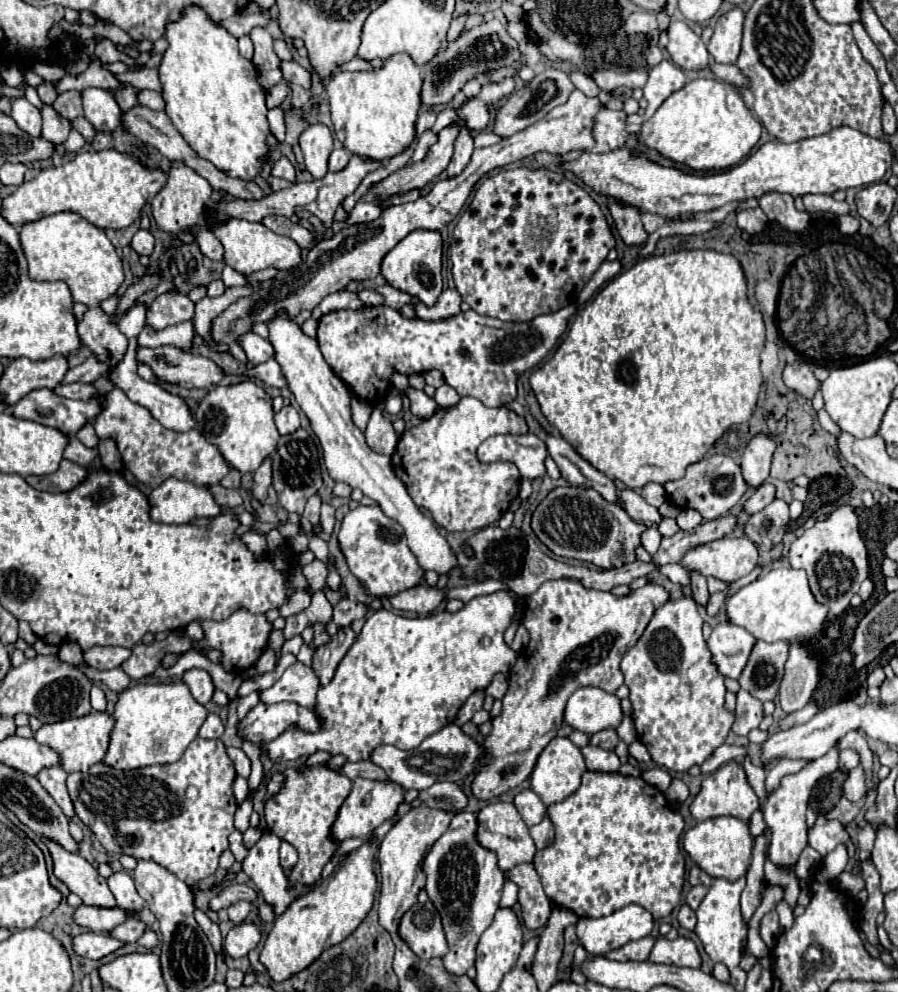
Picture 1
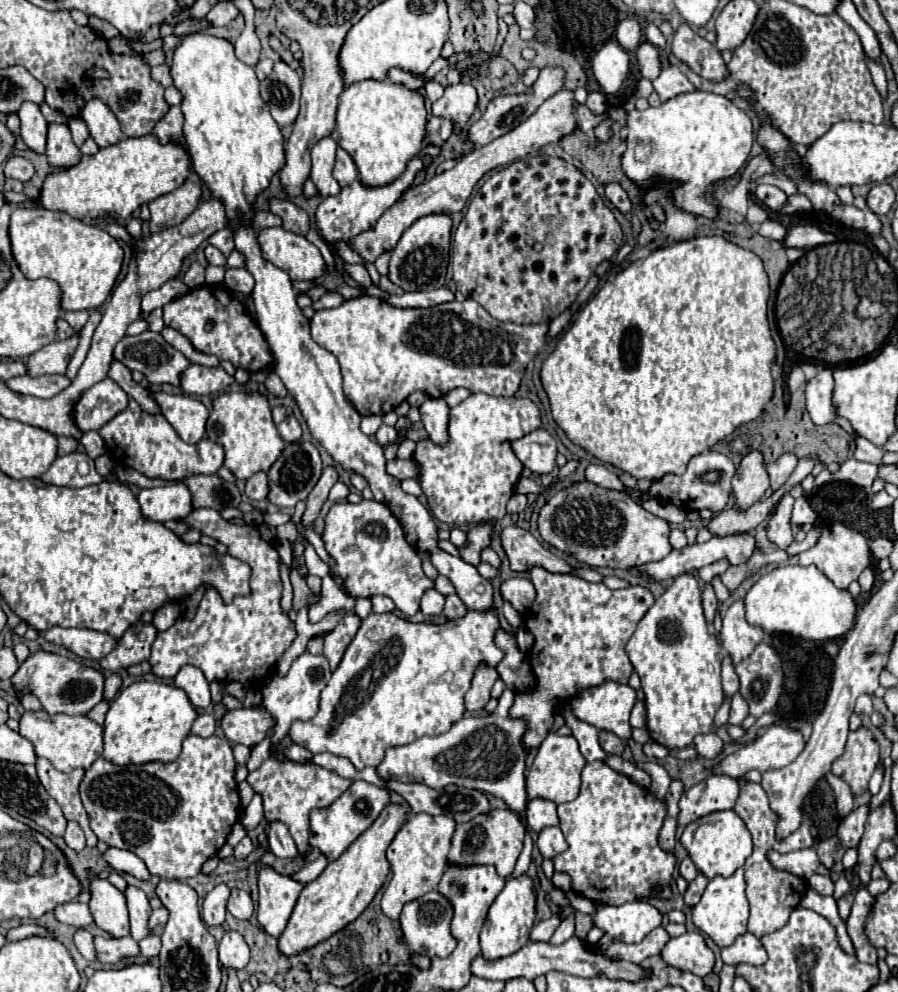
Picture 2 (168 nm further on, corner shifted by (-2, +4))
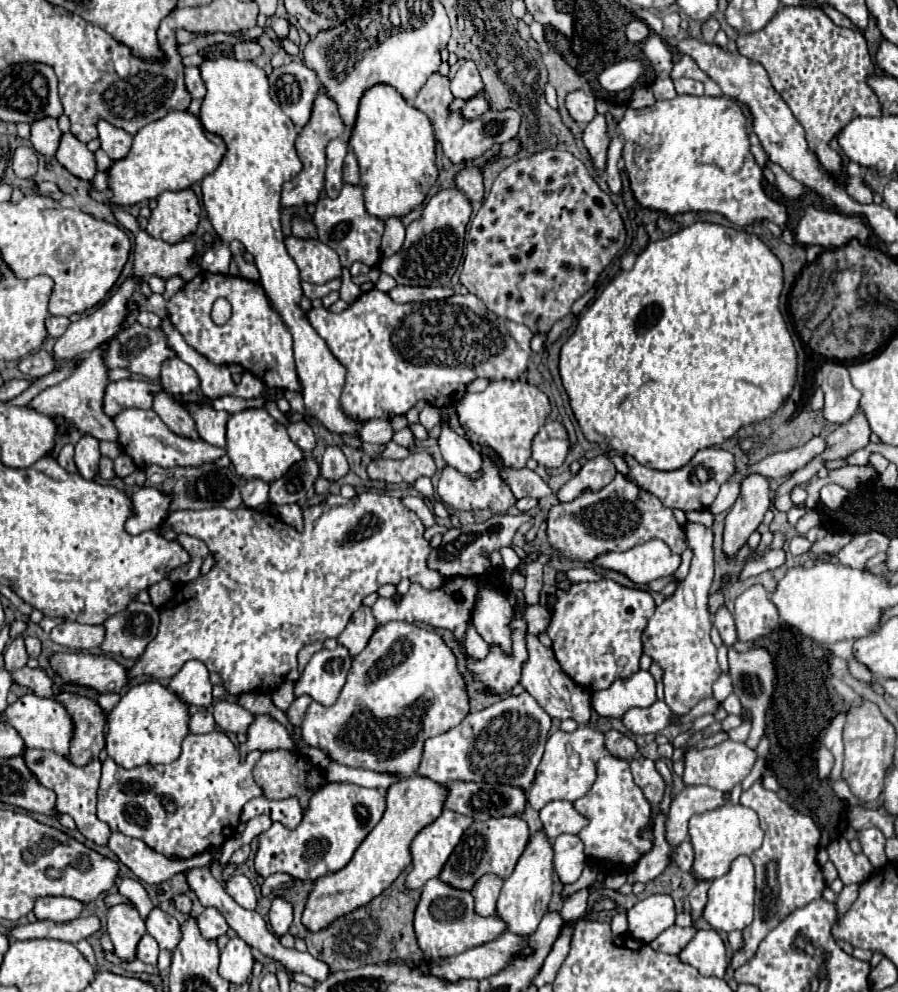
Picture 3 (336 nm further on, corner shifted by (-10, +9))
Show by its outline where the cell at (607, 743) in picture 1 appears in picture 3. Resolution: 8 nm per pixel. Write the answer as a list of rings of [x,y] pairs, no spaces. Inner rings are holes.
[[[610,729],[606,733],[606,749],[608,749],[610,755],[614,755],[618,759],[624,759],[624,761],[630,761],[630,759],[634,759],[638,755],[636,743],[630,737],[616,731],[616,729]]]

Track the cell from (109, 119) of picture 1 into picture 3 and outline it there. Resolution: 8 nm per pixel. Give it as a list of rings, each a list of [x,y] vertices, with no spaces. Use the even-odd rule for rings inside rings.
[[[100,121],[98,123],[98,133],[100,133],[100,143],[102,149],[108,153],[112,161],[124,159],[132,147],[132,135],[128,135],[122,129],[114,129],[110,123]]]

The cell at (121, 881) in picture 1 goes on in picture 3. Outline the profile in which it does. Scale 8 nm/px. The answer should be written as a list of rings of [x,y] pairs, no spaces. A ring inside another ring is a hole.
[[[158,907],[152,909],[152,913],[150,913],[148,921],[146,921],[146,929],[158,941],[160,949],[166,949],[166,951],[174,951],[176,945],[182,939],[180,923],[172,915],[160,911]]]

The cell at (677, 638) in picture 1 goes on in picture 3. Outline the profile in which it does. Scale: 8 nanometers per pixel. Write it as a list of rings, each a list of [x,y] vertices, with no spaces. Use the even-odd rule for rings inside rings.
[[[700,523],[684,525],[688,547],[692,549],[692,565],[686,579],[676,587],[674,595],[656,607],[654,617],[648,621],[642,637],[644,653],[650,655],[664,669],[664,695],[666,705],[674,715],[688,713],[702,697],[712,697],[712,683],[720,677],[716,647],[710,641],[712,619],[708,613],[708,591],[714,577],[714,533]]]

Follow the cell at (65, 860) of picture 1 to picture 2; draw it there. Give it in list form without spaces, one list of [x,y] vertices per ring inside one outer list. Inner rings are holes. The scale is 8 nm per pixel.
[[[90,876],[90,912],[98,928],[110,932],[114,938],[130,934],[128,910],[124,894],[112,886],[106,878]]]

